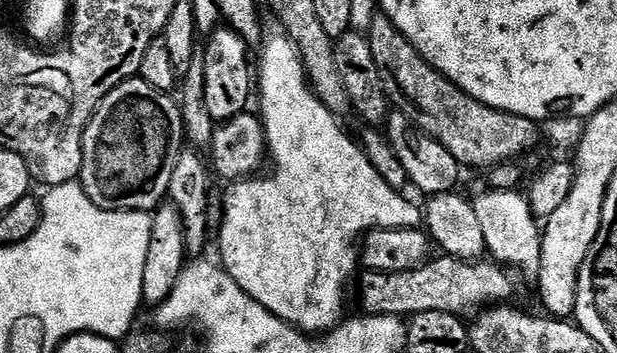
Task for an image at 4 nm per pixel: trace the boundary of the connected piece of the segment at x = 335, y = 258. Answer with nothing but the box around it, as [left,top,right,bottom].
[220,32,422,336]

